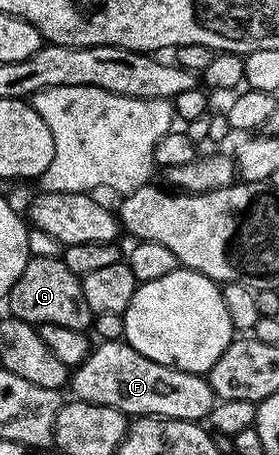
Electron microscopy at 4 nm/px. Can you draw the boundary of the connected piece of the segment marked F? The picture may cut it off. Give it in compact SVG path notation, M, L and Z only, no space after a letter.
M125 340L100 341L91 355L74 367L69 378L69 390L80 402L92 402L117 408L128 416L151 414L155 418L176 418L202 423L217 401L213 388L202 374L175 370L165 364L141 356Z

